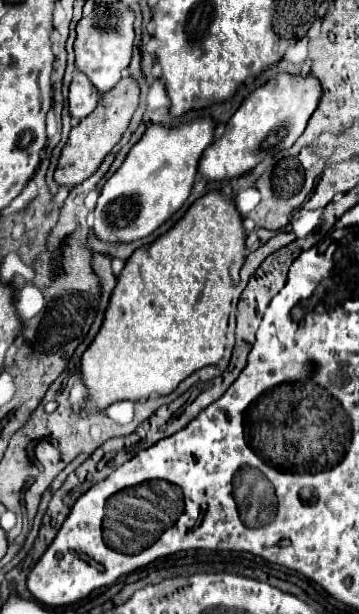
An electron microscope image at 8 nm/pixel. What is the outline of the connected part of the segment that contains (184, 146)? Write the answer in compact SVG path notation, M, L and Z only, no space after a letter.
M209 117L177 125L175 129L163 129L161 125L151 125L145 131L145 135L141 137L141 141L129 151L129 155L123 161L123 165L119 167L119 171L115 175L111 175L107 179L107 183L103 185L97 205L95 205L95 211L93 211L95 237L105 243L117 243L117 245L133 243L133 241L139 241L139 239L151 235L159 225L163 225L167 219L171 219L173 213L189 197L189 191L191 191L195 175L197 175L197 163L199 163L205 147L209 147L209 143L213 141L213 131L215 131L215 127Z

